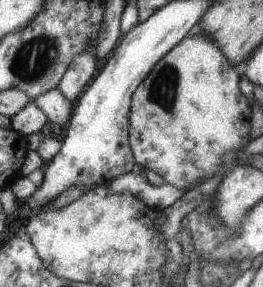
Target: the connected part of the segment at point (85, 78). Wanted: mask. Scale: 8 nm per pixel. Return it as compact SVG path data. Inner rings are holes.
M85 52L78 55L56 87L69 101L72 101L73 105L75 105L87 87L91 85L97 73L99 73L100 63L97 62L92 53L88 54Z

